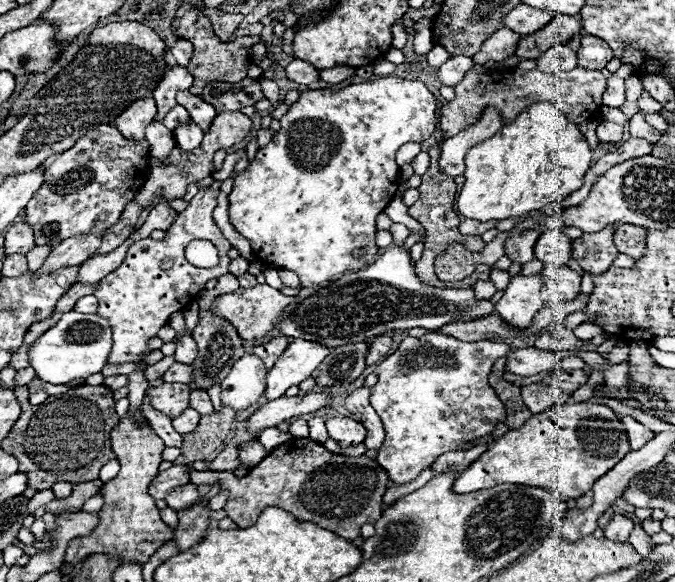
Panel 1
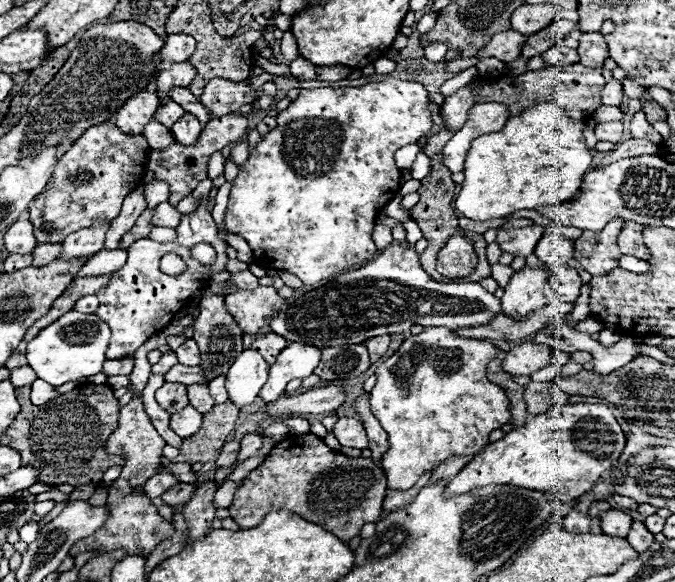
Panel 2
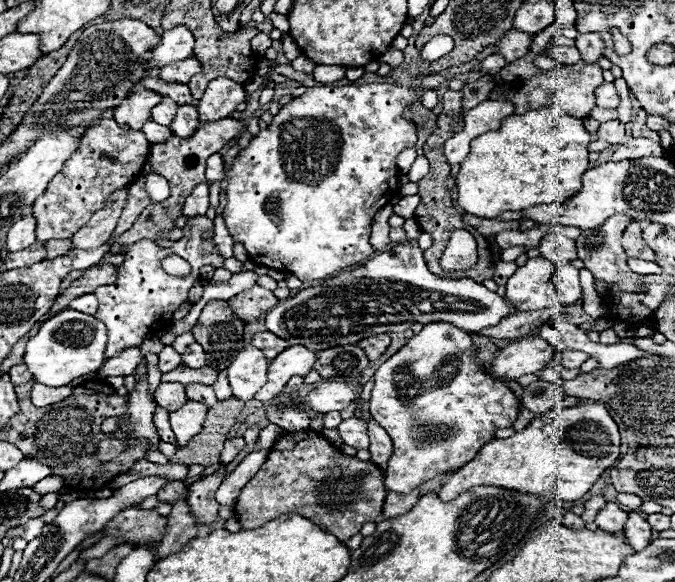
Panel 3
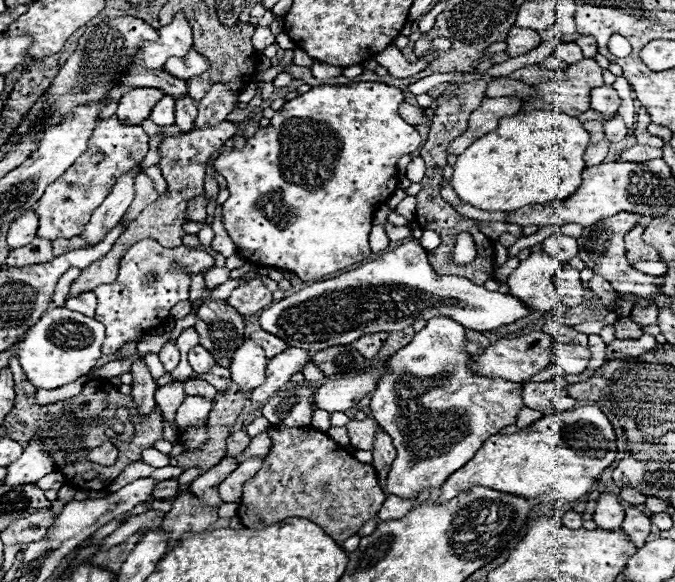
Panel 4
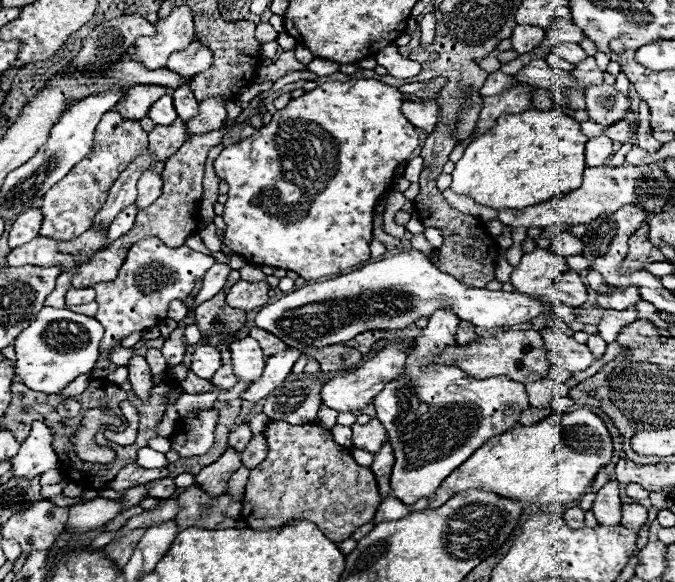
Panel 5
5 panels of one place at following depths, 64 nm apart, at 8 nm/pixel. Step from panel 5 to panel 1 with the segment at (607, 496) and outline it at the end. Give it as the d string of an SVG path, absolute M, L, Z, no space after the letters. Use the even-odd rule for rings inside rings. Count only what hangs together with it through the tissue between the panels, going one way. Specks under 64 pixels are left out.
M614 514L612 520L604 528L604 536L608 540L614 540L614 542L626 542L630 532L632 532L632 528L634 528L634 522L628 516Z

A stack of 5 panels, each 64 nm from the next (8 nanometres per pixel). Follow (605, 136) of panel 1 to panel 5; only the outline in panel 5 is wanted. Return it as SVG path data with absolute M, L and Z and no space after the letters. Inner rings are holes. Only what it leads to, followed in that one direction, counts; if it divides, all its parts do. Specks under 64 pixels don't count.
M620 120L616 124L612 124L608 130L606 130L606 136L614 142L620 142L620 144L626 144L632 140L632 128L626 120Z

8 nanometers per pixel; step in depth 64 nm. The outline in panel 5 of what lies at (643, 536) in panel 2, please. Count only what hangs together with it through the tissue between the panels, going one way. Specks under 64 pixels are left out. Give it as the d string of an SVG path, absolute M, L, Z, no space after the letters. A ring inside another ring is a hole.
M624 502L622 504L622 526L638 532L640 526L646 522L646 518L648 518L646 506L642 506L638 502Z

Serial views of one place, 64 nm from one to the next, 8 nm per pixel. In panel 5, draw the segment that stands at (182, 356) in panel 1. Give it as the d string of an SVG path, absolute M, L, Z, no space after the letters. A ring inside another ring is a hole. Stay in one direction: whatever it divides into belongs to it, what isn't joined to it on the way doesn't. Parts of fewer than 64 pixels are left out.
M200 346L192 356L192 372L204 380L210 380L214 372L222 366L220 352L212 346Z

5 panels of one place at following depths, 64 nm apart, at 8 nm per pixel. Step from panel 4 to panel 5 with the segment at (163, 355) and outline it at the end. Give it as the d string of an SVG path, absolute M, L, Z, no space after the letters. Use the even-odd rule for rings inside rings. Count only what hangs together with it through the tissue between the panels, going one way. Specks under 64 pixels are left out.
M178 326L166 340L164 348L162 348L162 354L166 358L166 362L172 366L178 366L186 354L186 342L184 342L184 330L186 326Z

